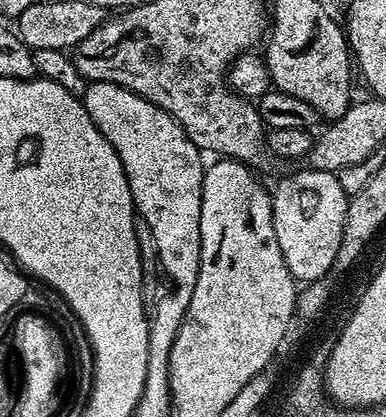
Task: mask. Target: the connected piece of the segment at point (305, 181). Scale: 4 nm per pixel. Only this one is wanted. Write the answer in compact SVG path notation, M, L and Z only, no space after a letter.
M304 169L277 183L270 206L272 233L276 236L275 248L284 259L289 278L297 277L303 283L311 283L327 278L327 273L333 272L349 200L339 176L324 169Z

